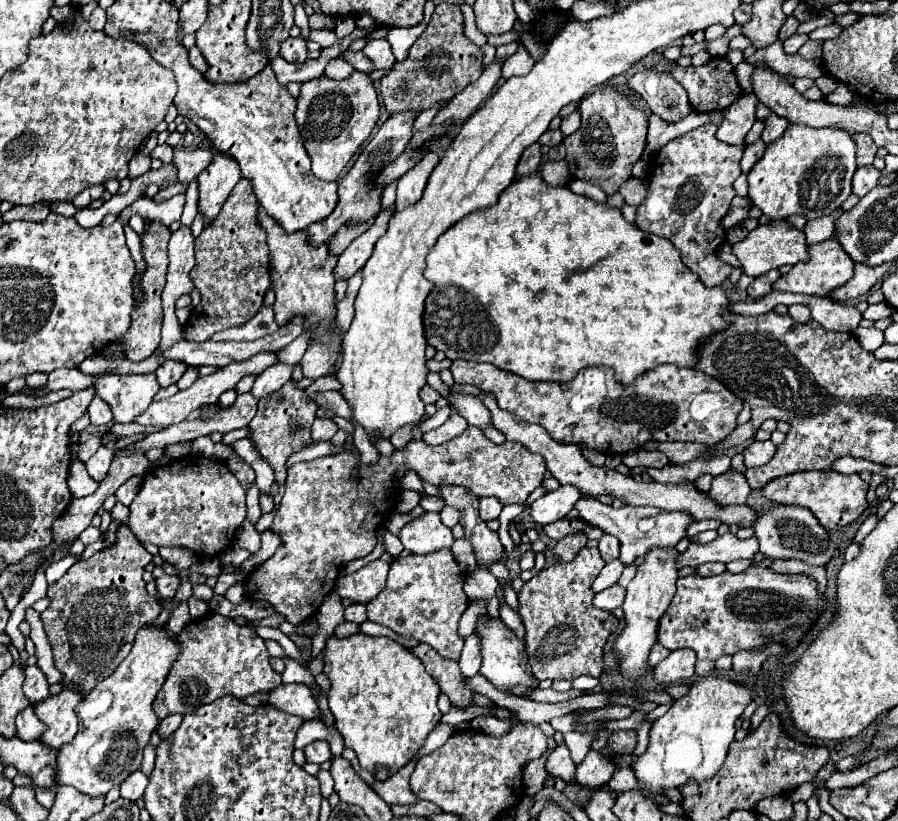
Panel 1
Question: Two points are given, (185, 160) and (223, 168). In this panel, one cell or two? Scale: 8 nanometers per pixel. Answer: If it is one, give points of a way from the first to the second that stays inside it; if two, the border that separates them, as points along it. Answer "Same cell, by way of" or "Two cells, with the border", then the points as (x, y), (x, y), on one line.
Two cells, with the border (197, 178), (201, 174), (201, 171), (204, 171), (209, 166), (209, 163), (212, 163), (212, 150)

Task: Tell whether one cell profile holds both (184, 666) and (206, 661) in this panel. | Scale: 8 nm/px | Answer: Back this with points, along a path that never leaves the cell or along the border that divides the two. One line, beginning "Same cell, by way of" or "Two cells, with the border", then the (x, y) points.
Same cell, by way of (193, 656)

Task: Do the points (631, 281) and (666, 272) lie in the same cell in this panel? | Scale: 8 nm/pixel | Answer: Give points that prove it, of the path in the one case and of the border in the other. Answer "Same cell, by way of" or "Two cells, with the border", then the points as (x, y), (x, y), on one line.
Same cell, by way of (648, 271)

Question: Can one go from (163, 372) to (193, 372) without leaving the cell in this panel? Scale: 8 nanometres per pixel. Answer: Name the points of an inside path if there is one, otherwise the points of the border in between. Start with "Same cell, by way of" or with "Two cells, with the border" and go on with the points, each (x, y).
Two cells, with the border (177, 384), (177, 381), (179, 381), (179, 379), (183, 376), (183, 373), (187, 371), (187, 366)

